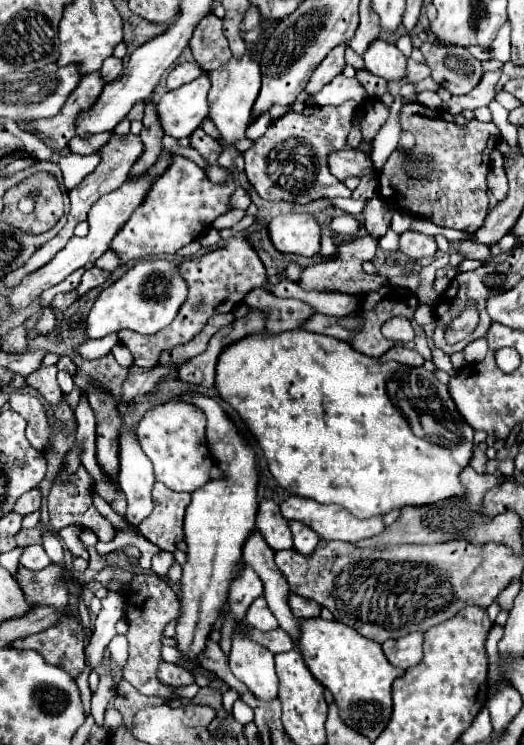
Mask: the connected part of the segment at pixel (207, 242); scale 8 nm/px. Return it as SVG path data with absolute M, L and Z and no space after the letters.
M209 227L201 237L199 237L199 243L203 245L203 247L211 247L211 245L217 245L221 241L221 237L219 237L219 231L217 229L213 229L213 227Z

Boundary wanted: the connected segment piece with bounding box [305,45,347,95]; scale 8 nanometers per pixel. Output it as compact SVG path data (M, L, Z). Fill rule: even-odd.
M337 45L323 61L321 65L315 69L315 73L311 75L309 83L307 83L307 93L317 93L319 89L323 89L323 85L327 85L335 75L339 75L345 69L345 47L347 45Z

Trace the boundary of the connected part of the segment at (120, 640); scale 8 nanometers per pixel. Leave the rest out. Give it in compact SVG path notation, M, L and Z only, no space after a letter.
M116 635L108 645L110 656L119 667L123 667L127 663L128 657L128 641L126 635Z

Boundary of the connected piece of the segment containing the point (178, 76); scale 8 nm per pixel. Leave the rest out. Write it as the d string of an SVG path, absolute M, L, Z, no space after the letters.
M179 63L167 77L167 87L169 89L179 89L181 85L205 75L205 71L197 63Z

